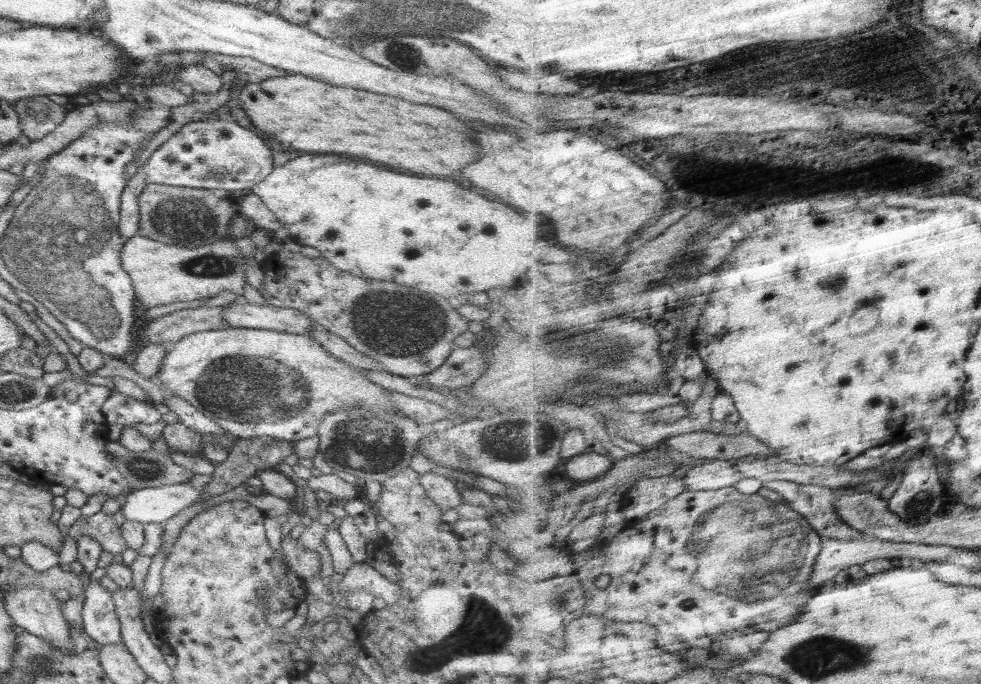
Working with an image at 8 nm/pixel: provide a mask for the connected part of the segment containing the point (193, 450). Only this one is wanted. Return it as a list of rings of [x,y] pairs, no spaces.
[[[182,421],[166,425],[162,433],[163,439],[170,450],[184,454],[204,456],[202,447],[202,435],[195,430],[189,429]]]

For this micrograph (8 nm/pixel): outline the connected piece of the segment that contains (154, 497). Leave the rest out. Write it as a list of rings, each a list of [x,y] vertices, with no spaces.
[[[205,482],[168,484],[158,488],[134,489],[120,509],[125,522],[164,524],[177,512],[200,499]]]

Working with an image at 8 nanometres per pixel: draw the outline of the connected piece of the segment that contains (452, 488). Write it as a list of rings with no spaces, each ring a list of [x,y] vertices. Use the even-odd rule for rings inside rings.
[[[432,472],[419,474],[418,480],[426,490],[427,496],[440,507],[440,510],[456,509],[462,503],[459,493],[460,484]]]

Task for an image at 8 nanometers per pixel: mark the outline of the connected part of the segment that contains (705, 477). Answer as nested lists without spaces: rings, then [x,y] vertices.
[[[715,461],[689,470],[684,482],[687,490],[702,491],[734,487],[742,479],[734,461]]]

